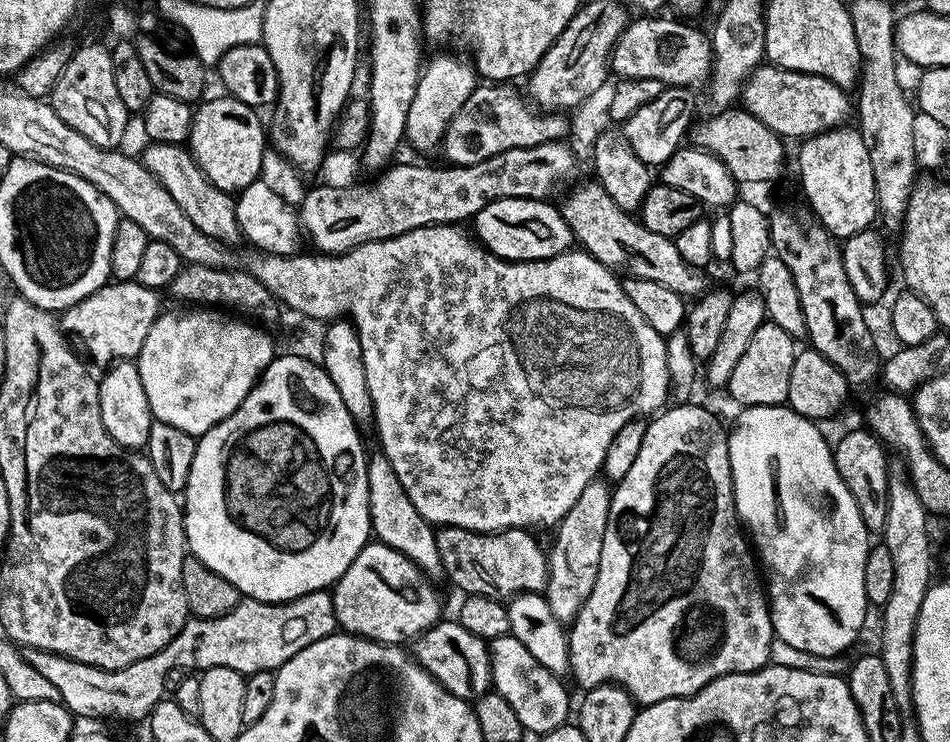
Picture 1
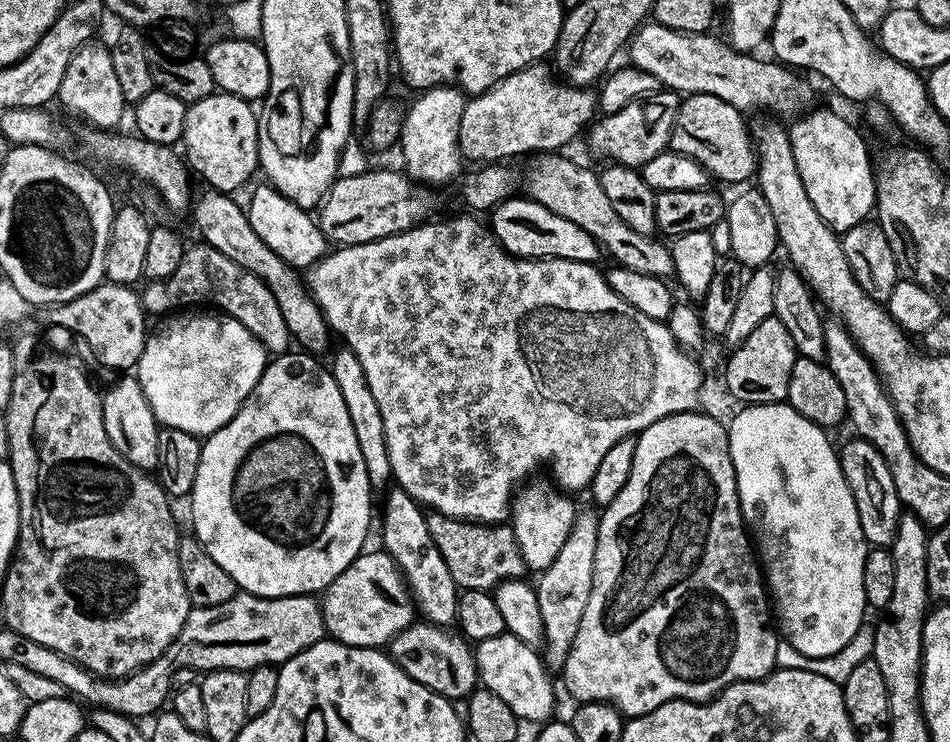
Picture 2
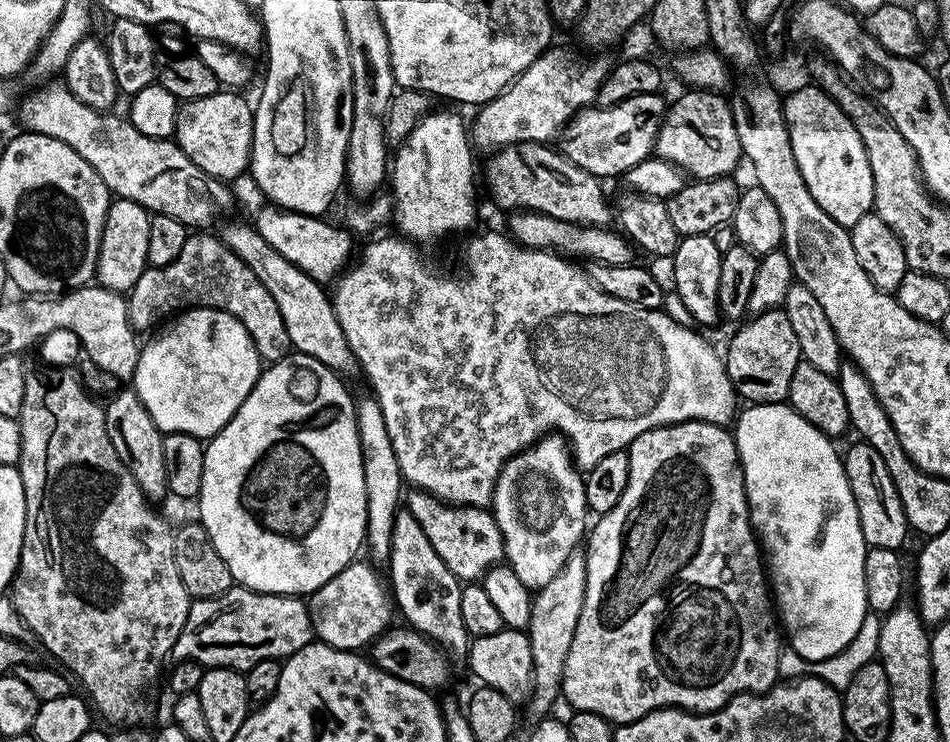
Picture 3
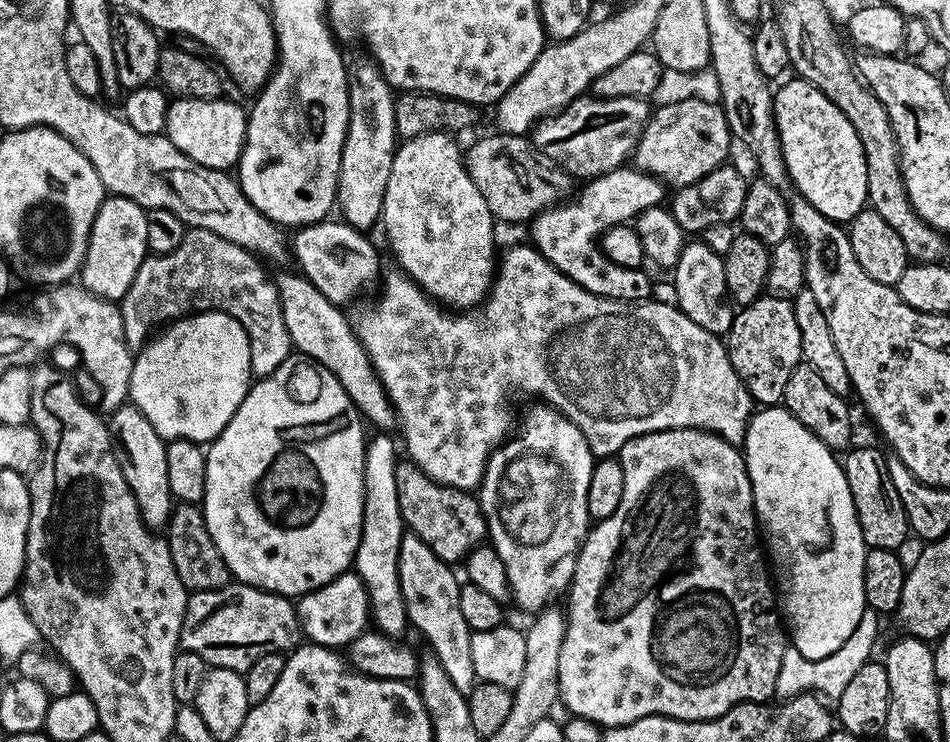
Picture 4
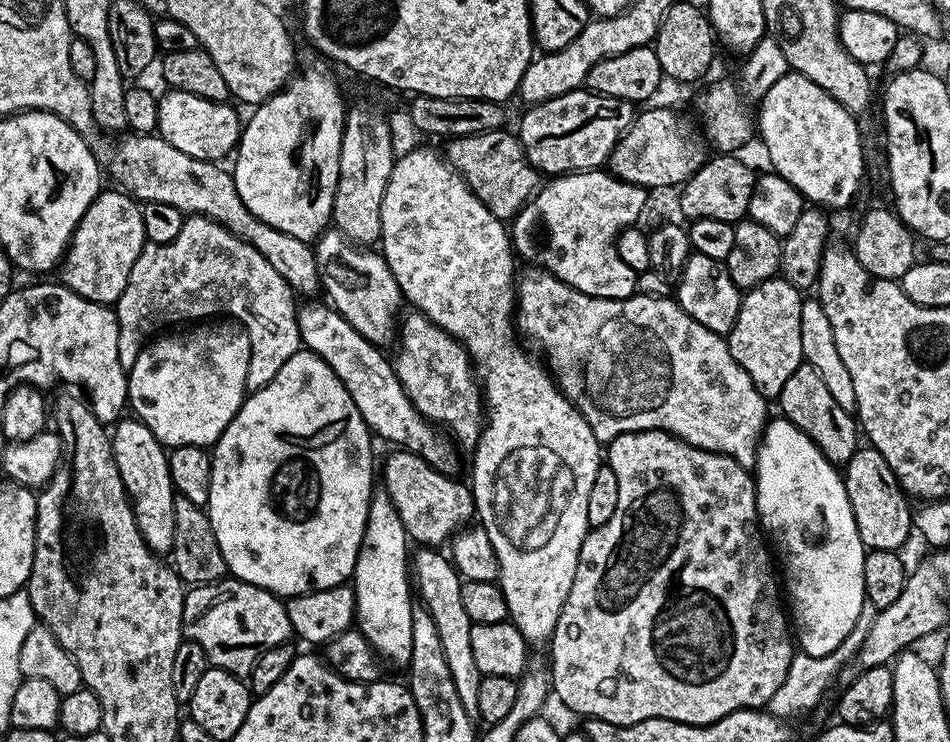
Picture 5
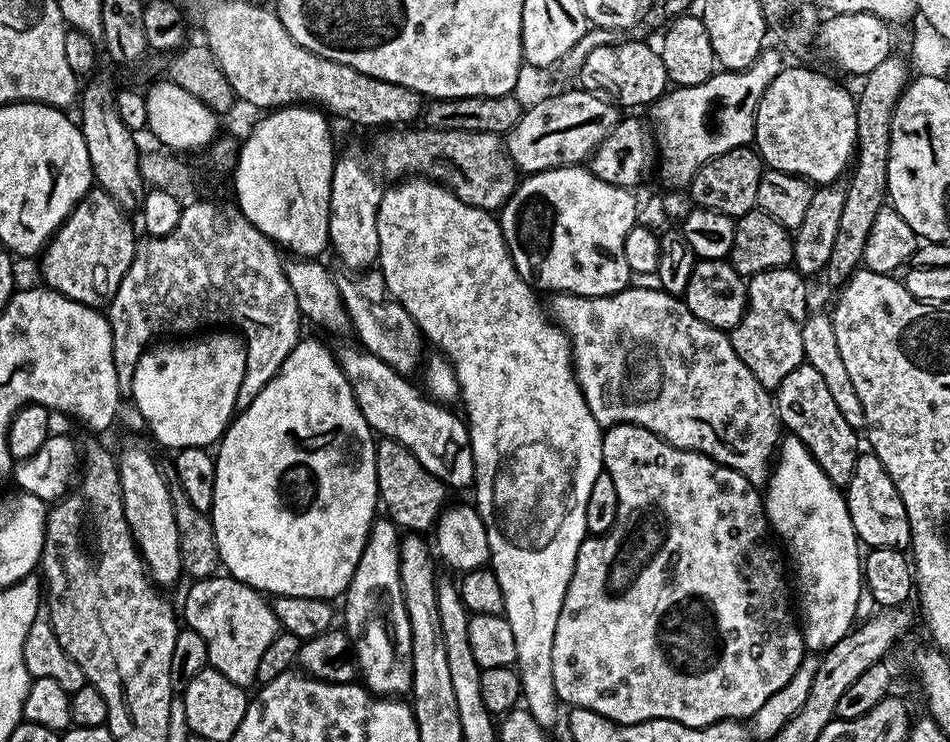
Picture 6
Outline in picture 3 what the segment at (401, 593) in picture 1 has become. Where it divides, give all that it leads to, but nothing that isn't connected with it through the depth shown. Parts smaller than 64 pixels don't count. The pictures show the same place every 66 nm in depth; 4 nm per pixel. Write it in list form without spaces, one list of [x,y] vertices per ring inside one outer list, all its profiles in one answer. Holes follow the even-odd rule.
[[[360,563],[347,564],[338,575],[330,578],[330,582],[326,582],[326,586],[311,593],[306,600],[315,639],[343,652],[367,649],[393,623],[394,600],[385,581],[384,584],[380,581],[371,563]]]

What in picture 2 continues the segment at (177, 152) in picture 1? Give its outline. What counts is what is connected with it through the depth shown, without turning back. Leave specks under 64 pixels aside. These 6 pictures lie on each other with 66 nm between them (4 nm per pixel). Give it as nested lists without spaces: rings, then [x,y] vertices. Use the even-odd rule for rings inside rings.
[[[204,190],[204,193],[195,197],[191,205],[192,220],[196,223],[196,228],[200,231],[199,239],[212,248],[216,248],[226,258],[231,258],[233,262],[238,262],[250,274],[257,276],[260,281],[267,286],[270,294],[274,294],[274,302],[278,302],[278,310],[282,310],[282,318],[286,318],[286,326],[290,330],[293,341],[301,349],[312,354],[327,353],[328,336],[330,329],[327,320],[320,312],[320,307],[316,305],[316,299],[308,291],[301,273],[288,265],[285,260],[278,258],[258,234],[254,234],[254,226],[250,226],[250,218],[247,211],[227,192],[217,192],[215,190]]]

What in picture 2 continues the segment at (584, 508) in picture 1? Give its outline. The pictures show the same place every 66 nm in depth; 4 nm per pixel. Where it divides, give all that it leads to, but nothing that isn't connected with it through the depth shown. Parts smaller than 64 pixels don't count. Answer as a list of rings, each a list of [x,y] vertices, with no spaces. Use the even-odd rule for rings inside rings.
[[[577,511],[574,526],[570,526],[570,534],[558,550],[558,558],[550,562],[550,566],[539,573],[534,587],[538,594],[538,610],[542,610],[542,626],[544,627],[544,643],[542,659],[549,669],[563,669],[566,658],[570,654],[570,646],[574,646],[574,634],[578,634],[578,625],[582,623],[582,614],[586,610],[586,602],[590,602],[590,590],[594,582],[594,550],[598,550],[598,526],[600,516],[597,513]]]

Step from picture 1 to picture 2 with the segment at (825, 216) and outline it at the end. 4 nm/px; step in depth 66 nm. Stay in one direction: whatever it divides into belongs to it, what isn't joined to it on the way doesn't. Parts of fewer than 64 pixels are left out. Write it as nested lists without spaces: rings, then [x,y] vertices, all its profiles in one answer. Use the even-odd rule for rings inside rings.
[[[818,108],[799,117],[793,123],[796,125],[791,125],[788,137],[794,146],[794,162],[798,162],[802,186],[806,186],[810,202],[814,202],[814,210],[818,210],[833,232],[842,234],[873,215],[876,206],[874,164],[872,168],[859,130],[838,113]]]

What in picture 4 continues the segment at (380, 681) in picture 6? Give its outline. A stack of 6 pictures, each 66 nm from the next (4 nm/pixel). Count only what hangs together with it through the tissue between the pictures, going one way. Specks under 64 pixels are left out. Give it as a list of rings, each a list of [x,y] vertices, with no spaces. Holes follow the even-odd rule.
[[[376,434],[376,437],[369,439],[364,446],[364,465],[362,466],[362,530],[360,541],[356,547],[356,558],[354,571],[362,578],[362,582],[368,591],[368,607],[370,609],[370,620],[379,631],[393,638],[403,637],[404,628],[409,627],[408,611],[402,598],[400,579],[398,578],[398,550],[402,546],[402,538],[406,535],[402,510],[398,506],[398,474],[396,465],[398,455],[398,444],[391,440],[391,435]]]

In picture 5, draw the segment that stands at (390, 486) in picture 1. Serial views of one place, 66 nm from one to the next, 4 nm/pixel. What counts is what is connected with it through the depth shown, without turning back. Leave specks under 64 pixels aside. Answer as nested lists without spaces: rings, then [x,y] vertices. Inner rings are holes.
[[[420,546],[411,553],[410,572],[414,577],[414,588],[418,593],[419,603],[428,611],[438,630],[438,639],[442,641],[442,654],[446,654],[446,666],[450,666],[450,675],[454,677],[454,686],[458,690],[458,698],[462,706],[466,706],[466,714],[478,717],[478,682],[482,673],[478,670],[478,662],[474,662],[474,649],[470,646],[470,630],[472,623],[466,618],[466,610],[462,607],[462,577],[457,572],[443,551],[432,546]]]

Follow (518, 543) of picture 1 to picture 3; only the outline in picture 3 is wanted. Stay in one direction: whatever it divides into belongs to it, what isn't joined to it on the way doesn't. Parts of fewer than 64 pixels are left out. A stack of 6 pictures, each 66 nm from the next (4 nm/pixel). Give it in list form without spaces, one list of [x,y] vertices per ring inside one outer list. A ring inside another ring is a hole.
[[[412,490],[406,496],[406,511],[414,514],[418,526],[430,538],[430,546],[446,562],[450,574],[462,582],[480,582],[485,572],[504,560],[504,539],[498,522],[488,508],[468,508],[464,504],[445,504],[434,494]]]

